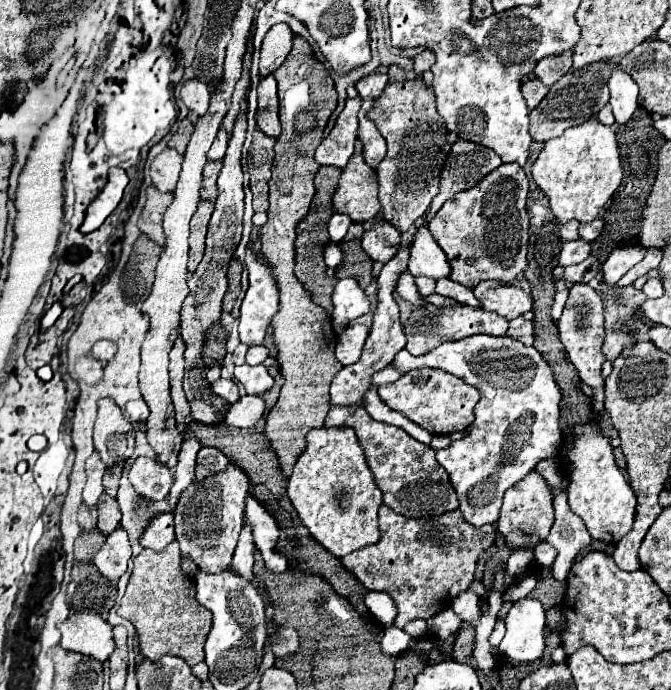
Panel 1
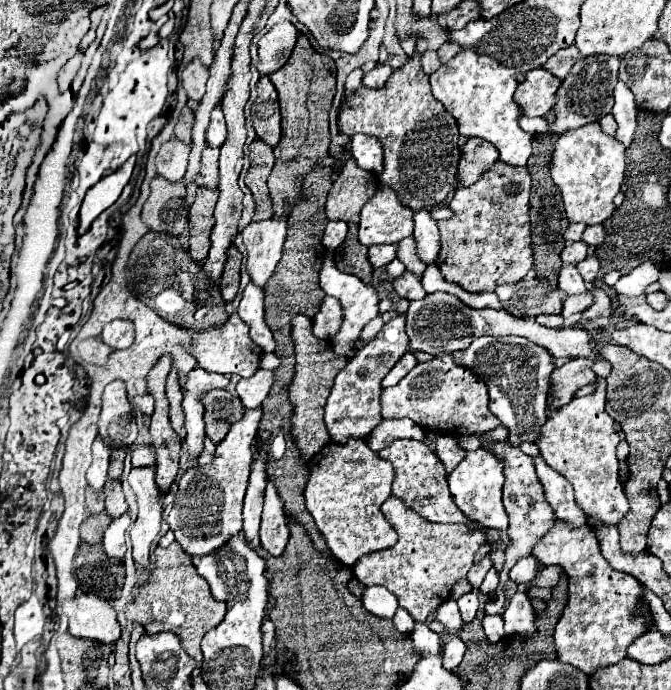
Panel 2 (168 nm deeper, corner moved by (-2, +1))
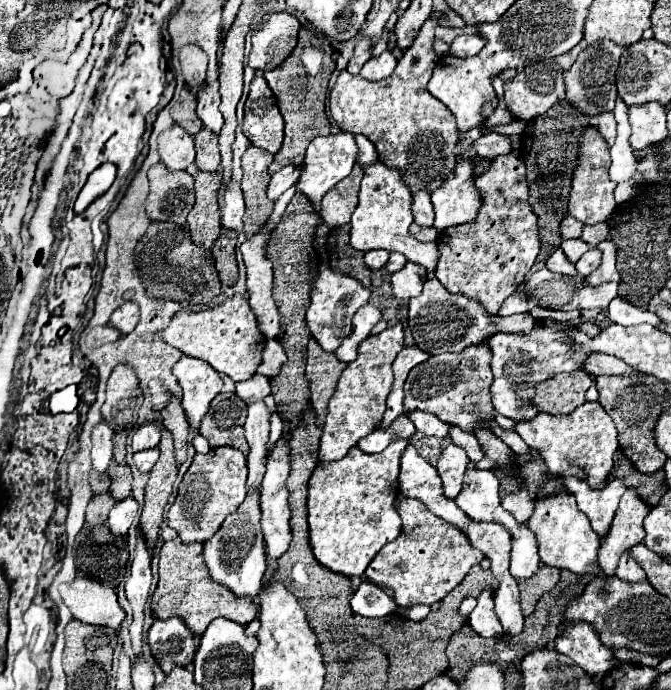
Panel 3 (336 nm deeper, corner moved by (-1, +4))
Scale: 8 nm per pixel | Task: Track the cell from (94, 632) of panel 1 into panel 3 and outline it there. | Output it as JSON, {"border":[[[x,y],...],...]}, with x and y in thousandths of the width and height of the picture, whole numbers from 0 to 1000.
{"border":[[[113,832],[110,843],[104,843],[92,858],[92,867],[104,881],[110,899],[125,904],[176,913],[188,893],[176,878],[173,855],[131,838],[128,832]]]}

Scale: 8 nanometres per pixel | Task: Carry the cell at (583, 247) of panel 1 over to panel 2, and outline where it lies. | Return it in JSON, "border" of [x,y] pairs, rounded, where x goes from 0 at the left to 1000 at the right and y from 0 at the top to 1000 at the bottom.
{"border":[[[863,349],[863,352],[845,352],[845,358],[836,364],[836,378],[839,381],[854,381],[860,384],[863,378],[869,378],[875,372],[875,352]]]}

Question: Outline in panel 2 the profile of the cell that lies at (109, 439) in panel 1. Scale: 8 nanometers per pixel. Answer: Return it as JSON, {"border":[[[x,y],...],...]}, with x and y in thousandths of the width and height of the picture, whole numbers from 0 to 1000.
{"border":[[[180,549],[165,552],[154,567],[148,630],[162,639],[162,648],[192,648],[204,633],[201,601]]]}

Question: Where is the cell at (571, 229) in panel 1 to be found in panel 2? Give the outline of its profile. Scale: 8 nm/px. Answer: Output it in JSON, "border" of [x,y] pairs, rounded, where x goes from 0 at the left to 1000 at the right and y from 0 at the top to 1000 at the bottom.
{"border":[[[848,323],[845,335],[842,335],[842,346],[845,349],[866,349],[866,341],[872,335],[872,323]]]}

